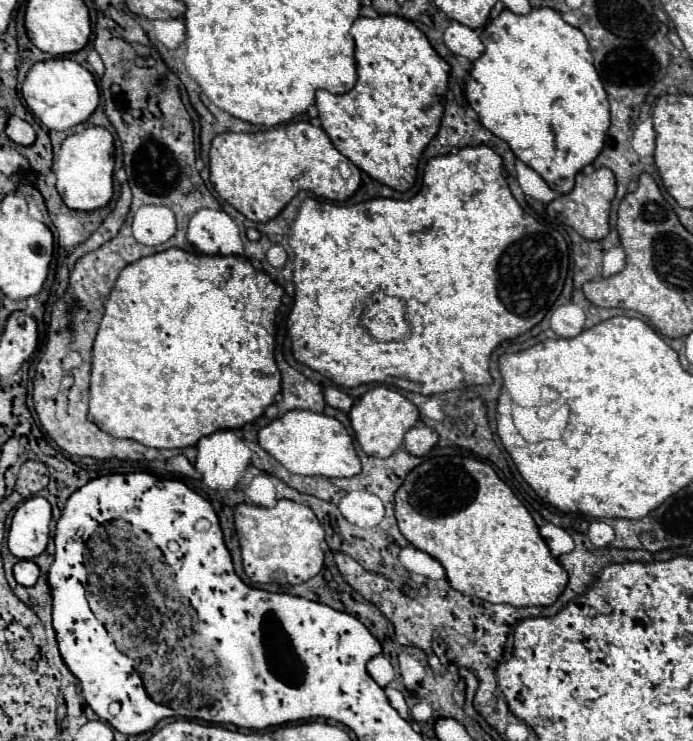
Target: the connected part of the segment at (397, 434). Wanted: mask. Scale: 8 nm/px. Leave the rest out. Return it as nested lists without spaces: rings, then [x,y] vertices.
[[[376,385],[350,409],[348,417],[352,421],[356,439],[366,455],[390,457],[396,449],[402,447],[406,431],[418,425],[420,411],[412,401],[408,401],[396,389],[386,385]]]

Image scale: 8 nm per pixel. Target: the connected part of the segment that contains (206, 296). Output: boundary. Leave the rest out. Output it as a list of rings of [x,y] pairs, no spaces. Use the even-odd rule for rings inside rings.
[[[166,249],[166,251],[160,251],[160,253],[154,253],[154,255],[148,255],[148,257],[142,257],[130,265],[126,265],[116,283],[114,283],[114,289],[108,297],[108,303],[106,303],[106,311],[104,311],[104,317],[100,321],[100,327],[98,327],[98,335],[96,335],[96,341],[94,341],[94,351],[92,351],[92,383],[90,383],[90,411],[88,411],[88,419],[92,423],[96,423],[102,431],[110,433],[112,437],[122,437],[122,439],[132,439],[132,441],[138,441],[146,447],[156,447],[156,449],[182,449],[182,447],[190,447],[190,445],[196,445],[200,437],[204,435],[210,435],[214,433],[216,429],[240,429],[242,425],[254,421],[256,417],[260,417],[264,413],[264,409],[274,403],[274,397],[276,393],[281,390],[281,373],[278,371],[278,365],[274,356],[275,347],[275,335],[276,335],[276,313],[278,307],[281,305],[281,300],[284,295],[284,289],[264,271],[258,271],[252,267],[252,263],[240,255],[206,255],[206,253],[188,253],[184,249]]]

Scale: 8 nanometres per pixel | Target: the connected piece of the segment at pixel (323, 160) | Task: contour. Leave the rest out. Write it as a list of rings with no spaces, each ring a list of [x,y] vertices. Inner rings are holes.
[[[292,121],[258,133],[222,133],[212,141],[208,167],[215,194],[226,199],[234,209],[238,209],[250,221],[260,221],[260,223],[274,219],[300,191],[312,191],[321,199],[336,202],[346,201],[360,187],[360,169],[352,165],[342,153],[338,153],[338,149],[332,145],[328,135],[320,127],[314,127],[308,121]],[[342,163],[346,163],[352,171],[348,179],[342,179],[340,175]]]

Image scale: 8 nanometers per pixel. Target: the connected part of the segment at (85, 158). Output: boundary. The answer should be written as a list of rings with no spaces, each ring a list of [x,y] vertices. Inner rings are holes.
[[[86,127],[82,133],[72,133],[64,139],[60,159],[56,163],[56,189],[62,201],[76,211],[94,211],[104,207],[112,197],[114,171],[114,139],[104,127]]]

